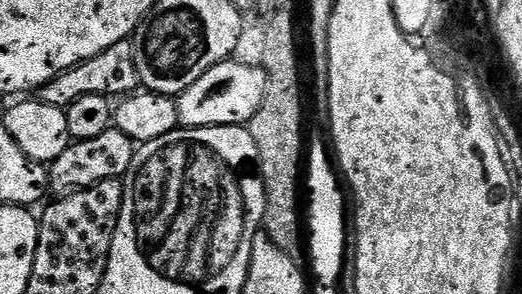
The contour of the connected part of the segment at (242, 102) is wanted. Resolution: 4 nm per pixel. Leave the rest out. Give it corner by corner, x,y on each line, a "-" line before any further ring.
230,58
216,64
195,86
191,86
176,97
180,127
182,128
218,128
224,124
234,126
248,125
249,120
263,106
263,98
269,93
269,76
264,67
252,68
249,64
240,64
237,58

